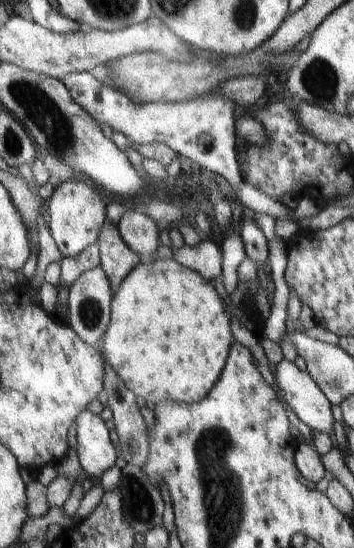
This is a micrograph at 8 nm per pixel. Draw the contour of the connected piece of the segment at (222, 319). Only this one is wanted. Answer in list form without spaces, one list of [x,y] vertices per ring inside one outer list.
[[[158,258],[153,263],[139,263],[132,271],[125,277],[122,285],[114,292],[112,303],[110,306],[110,325],[106,333],[102,336],[102,357],[110,366],[110,369],[115,371],[115,374],[123,381],[126,387],[136,396],[142,397],[147,405],[157,406],[162,401],[173,401],[179,404],[191,404],[202,401],[209,391],[215,386],[223,372],[226,360],[232,343],[235,341],[232,336],[230,325],[233,324],[231,317],[227,312],[223,311],[223,303],[221,297],[216,292],[209,281],[203,279],[199,273],[183,267],[173,259]]]

